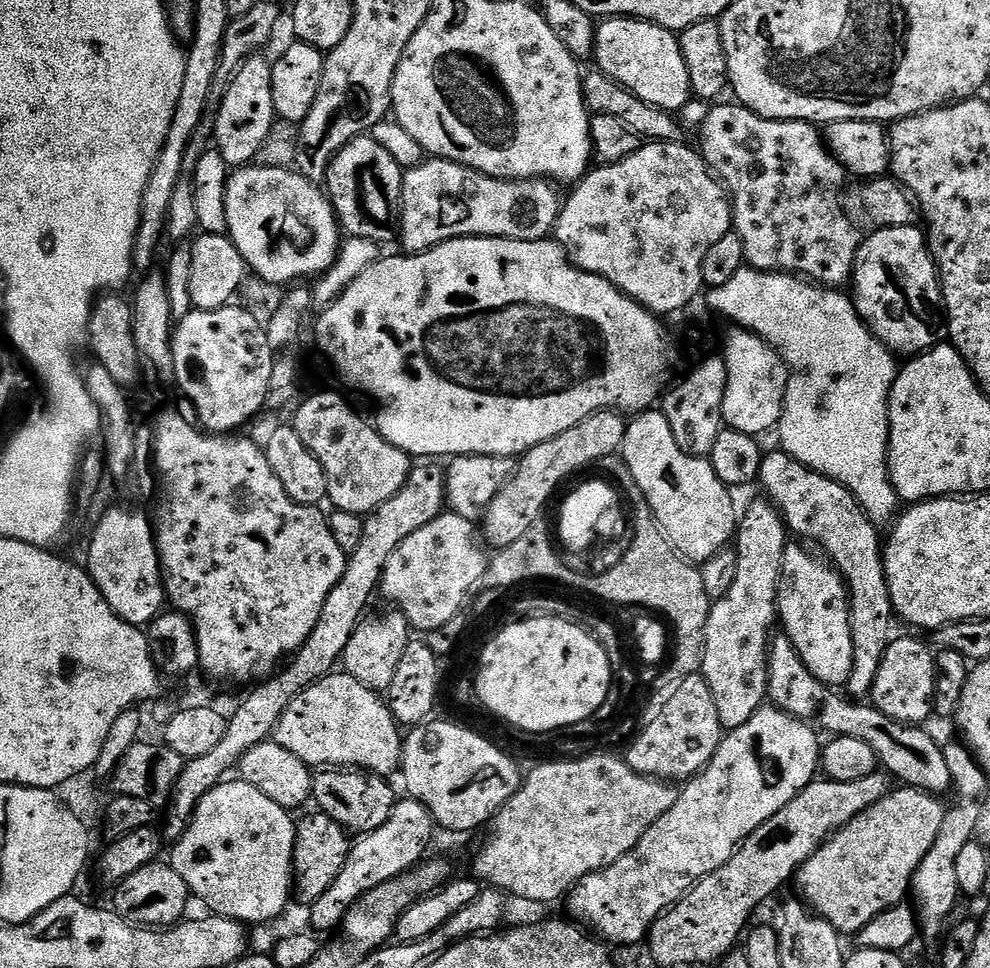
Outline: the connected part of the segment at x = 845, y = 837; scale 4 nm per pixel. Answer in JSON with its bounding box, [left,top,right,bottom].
[794,786,946,934]

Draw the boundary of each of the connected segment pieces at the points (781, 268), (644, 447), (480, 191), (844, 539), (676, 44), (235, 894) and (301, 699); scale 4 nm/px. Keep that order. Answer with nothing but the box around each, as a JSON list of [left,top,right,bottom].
[[698,102,866,289],[622,410,738,562],[398,158,562,254],[759,451,894,698],[594,16,693,114],[170,778,297,926],[274,674,402,778]]

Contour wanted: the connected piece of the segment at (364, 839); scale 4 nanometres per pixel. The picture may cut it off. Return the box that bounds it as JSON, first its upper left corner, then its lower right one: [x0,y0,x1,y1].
[310,798,434,932]

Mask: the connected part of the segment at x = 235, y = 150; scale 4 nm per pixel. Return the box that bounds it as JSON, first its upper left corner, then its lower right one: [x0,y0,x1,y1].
[215,54,278,166]

